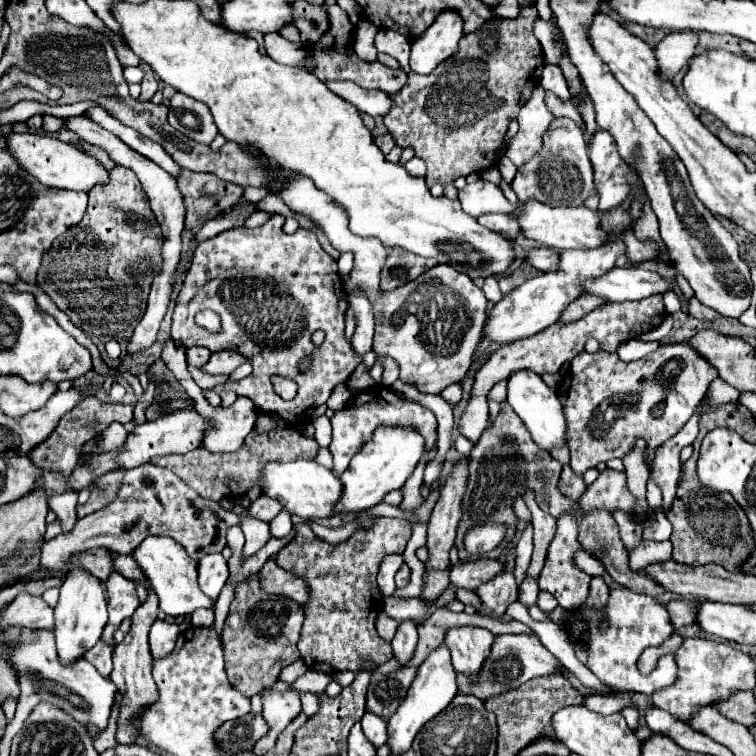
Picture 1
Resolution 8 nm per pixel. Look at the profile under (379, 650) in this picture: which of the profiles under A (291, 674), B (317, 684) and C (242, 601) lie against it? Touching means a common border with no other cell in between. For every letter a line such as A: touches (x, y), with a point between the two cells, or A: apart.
A: touches (304, 663)
B: touches (320, 671)
C: touches (300, 631)

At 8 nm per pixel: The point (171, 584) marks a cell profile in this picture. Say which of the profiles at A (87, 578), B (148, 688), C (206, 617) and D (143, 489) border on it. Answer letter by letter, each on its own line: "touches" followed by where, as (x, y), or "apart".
A: apart
B: touches (156, 599)
C: touches (198, 608)
D: touches (171, 538)

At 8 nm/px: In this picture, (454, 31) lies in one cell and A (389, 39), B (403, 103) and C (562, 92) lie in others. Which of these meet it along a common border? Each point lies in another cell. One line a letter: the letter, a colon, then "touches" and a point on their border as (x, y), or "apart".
A: touches (409, 55)
B: touches (440, 62)
C: apart

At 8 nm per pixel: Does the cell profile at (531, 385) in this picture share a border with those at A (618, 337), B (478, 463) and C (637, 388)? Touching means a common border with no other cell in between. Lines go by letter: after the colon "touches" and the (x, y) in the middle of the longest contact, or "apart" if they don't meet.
A: touches (535, 372)
B: touches (527, 428)
C: touches (563, 414)

